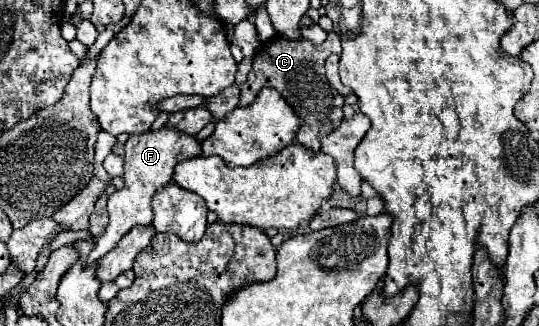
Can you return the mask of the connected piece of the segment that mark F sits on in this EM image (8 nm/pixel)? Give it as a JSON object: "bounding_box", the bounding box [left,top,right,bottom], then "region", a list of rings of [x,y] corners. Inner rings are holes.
{"bounding_box":[87,127,201,265],"region":[[[161,127],[139,135],[129,135],[125,143],[125,177],[123,177],[125,187],[121,191],[115,191],[107,201],[109,225],[105,233],[95,239],[95,249],[87,257],[87,265],[109,253],[121,241],[121,237],[129,233],[135,225],[149,225],[153,221],[151,197],[155,195],[155,191],[171,181],[177,163],[199,155],[201,155],[199,139],[195,135],[187,135],[173,127]],[[127,165],[129,165],[129,181],[127,181]]]}

